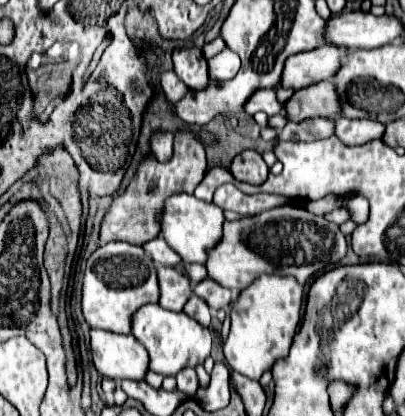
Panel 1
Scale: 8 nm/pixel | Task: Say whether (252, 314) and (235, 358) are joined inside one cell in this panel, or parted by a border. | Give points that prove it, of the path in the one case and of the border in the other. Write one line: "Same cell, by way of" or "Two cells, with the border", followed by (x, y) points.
Same cell, by way of (252, 338)

